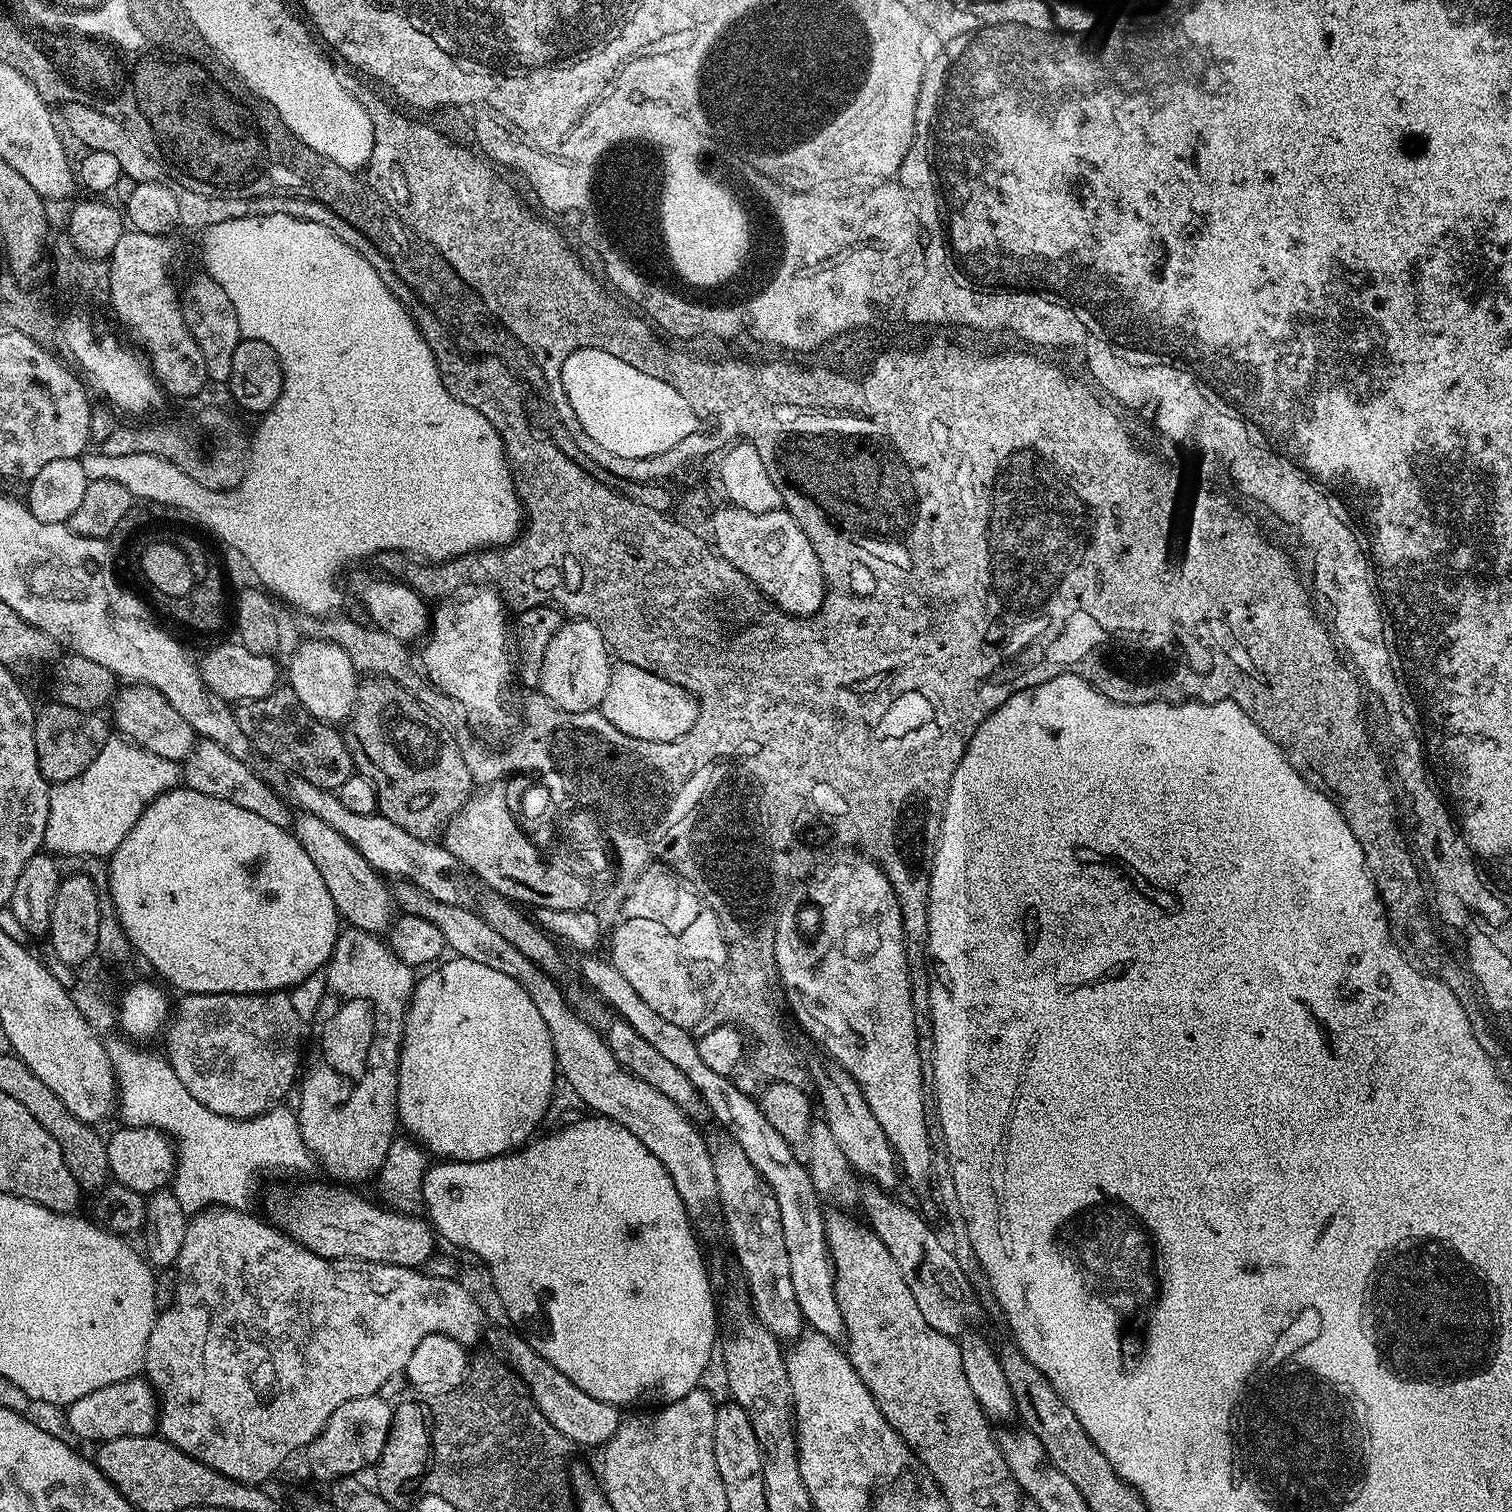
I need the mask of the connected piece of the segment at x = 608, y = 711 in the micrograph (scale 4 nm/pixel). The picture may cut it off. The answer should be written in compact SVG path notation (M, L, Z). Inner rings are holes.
M620 662L613 667L606 698L602 698L598 710L609 729L646 742L670 742L682 738L694 726L700 703L682 686L650 674L650 670L642 670L642 666Z

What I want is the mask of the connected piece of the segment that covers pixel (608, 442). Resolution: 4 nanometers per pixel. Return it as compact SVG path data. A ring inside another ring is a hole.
M580 348L574 354L570 354L562 364L558 386L565 394L565 403L574 410L583 432L604 450L624 458L654 457L665 453L666 450L683 444L686 438L695 435L700 428L693 407L682 394L678 393L678 390L674 390L669 383L662 382L661 379L643 374L642 370L635 369L628 362L607 354L604 350Z

